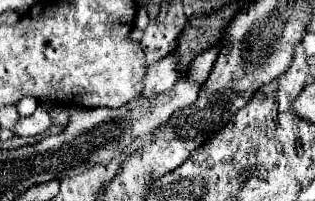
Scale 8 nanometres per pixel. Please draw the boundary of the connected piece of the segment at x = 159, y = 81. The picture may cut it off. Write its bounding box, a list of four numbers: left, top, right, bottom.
[140,53,180,97]

